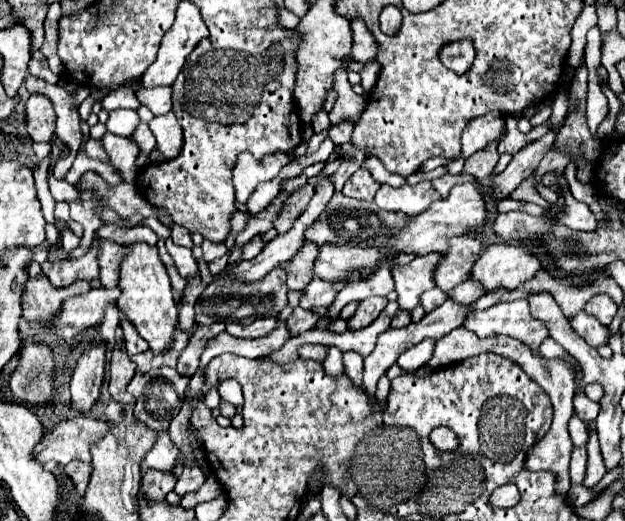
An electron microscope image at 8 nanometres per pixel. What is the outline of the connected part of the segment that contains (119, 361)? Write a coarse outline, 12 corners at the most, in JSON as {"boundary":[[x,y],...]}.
{"boundary":[[123,342],[115,344],[109,364],[109,392],[125,394],[135,376],[135,362]]}

